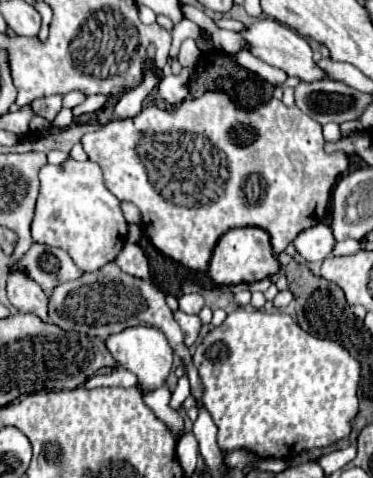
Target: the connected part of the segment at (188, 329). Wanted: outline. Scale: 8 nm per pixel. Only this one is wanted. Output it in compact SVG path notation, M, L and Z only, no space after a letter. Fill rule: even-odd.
M176 309L174 319L178 321L178 325L180 325L182 333L184 333L184 345L190 347L198 339L198 331L200 331L200 325L202 325L198 315L188 315L188 313Z

